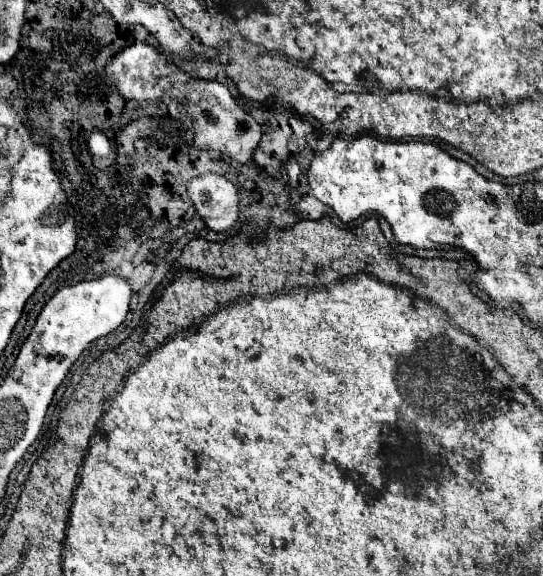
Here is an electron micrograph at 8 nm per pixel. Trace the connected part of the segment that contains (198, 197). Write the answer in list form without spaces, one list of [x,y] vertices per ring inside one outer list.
[[[201,174],[187,184],[187,194],[209,230],[225,232],[237,224],[239,192],[225,176]]]

